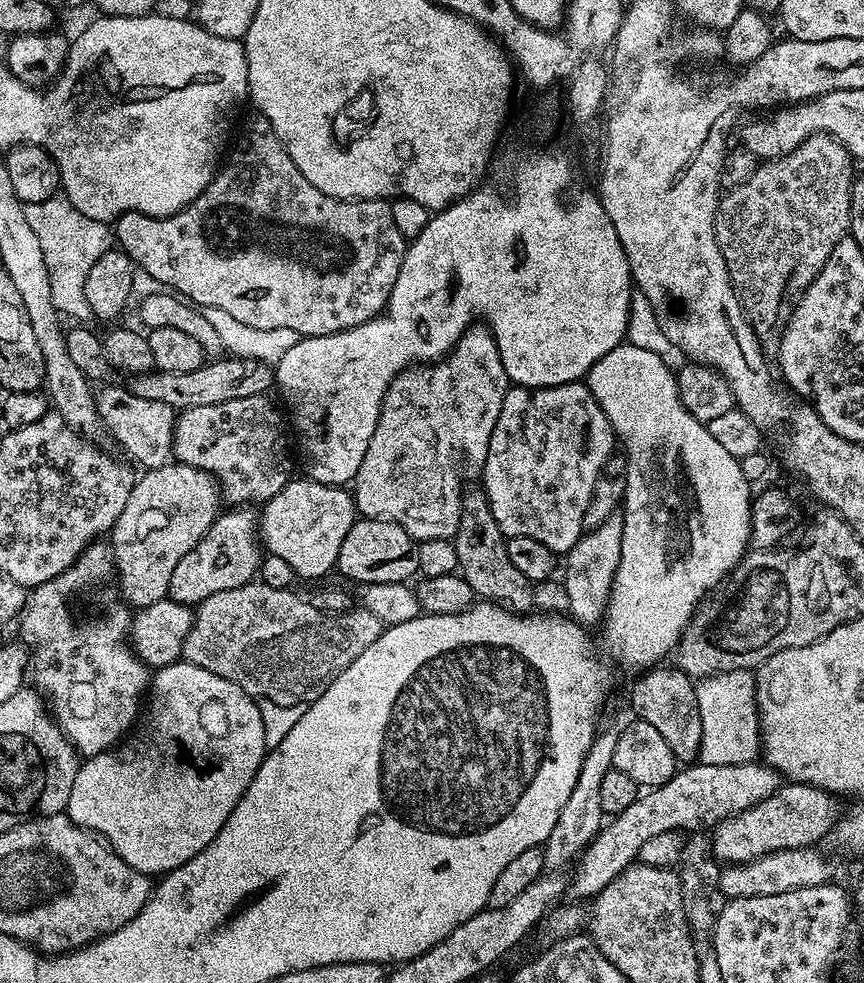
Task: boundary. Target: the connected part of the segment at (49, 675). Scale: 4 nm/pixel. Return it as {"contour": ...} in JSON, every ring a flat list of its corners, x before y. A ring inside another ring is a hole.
{"contour":[[93,542,89,544,88,549,65,572,58,574,50,582,40,584,37,588,31,589,30,595,26,600,26,607,19,617,18,625,20,624,20,632,22,634,20,636,25,641,30,642,31,647,34,649,34,655,30,660,30,680,36,683,33,684,35,691,44,697,56,723,68,735,68,740,75,746,77,753,81,757,97,756,103,752,115,749,123,741,120,739,123,738,124,731,126,731,126,736,126,733,137,723,138,717,141,715,142,701,145,699,146,693,150,688,150,669,147,664,143,664,140,661,140,657,136,655,130,643,133,617,129,605,125,603,121,595,117,577,117,565,116,561,113,560,113,551,104,542]]}

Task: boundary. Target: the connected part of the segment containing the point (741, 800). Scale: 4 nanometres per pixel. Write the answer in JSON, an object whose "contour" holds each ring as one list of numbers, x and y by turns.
{"contour":[[693,762,681,767,672,775,670,782,637,795,626,810,611,817,601,827,600,833,580,854,575,865,576,874,567,881,565,895,576,902,595,898,606,886,610,886,610,882,637,863,642,845,648,839,684,828,715,829,726,818,770,798,781,783,780,773,763,762,738,766,710,766]]}

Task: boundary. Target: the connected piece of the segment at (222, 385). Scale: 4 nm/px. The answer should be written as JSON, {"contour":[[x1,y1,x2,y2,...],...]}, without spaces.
{"contour":[[216,358,201,364,198,370,185,372,141,372,131,377,130,391,138,398,150,398,150,402,166,402,171,408,183,410,194,406,214,406,218,402,230,402,234,398,250,398,269,391,274,384,274,372,259,360]]}

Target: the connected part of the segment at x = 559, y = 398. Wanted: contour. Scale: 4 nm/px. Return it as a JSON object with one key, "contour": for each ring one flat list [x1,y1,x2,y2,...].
{"contour":[[577,382,575,384,559,384,553,388,521,388,519,386,509,387,506,398,502,402,502,414,498,414,498,422,494,422,494,434,490,434,488,452,482,461,484,467,484,481,482,487,490,510,494,514,494,522,504,531,505,537,521,536,522,538,534,538,537,542,542,542,552,552,557,554,567,554,577,542,580,541,584,532,582,526,582,514,586,514,586,506,590,506,590,498,594,494,594,486,598,482,601,472,608,465,608,460,614,455,612,448,614,433,602,406,590,394,587,383]]}

